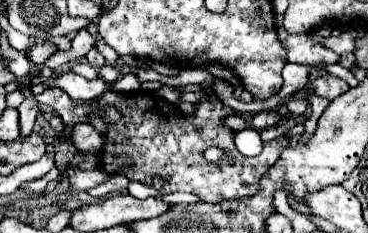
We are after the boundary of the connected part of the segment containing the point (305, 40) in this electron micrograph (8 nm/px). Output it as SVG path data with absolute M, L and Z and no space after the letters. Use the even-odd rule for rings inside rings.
M290 35L282 41L286 45L288 61L290 63L302 63L302 65L336 65L338 55L322 45L314 45L310 41L310 35Z

